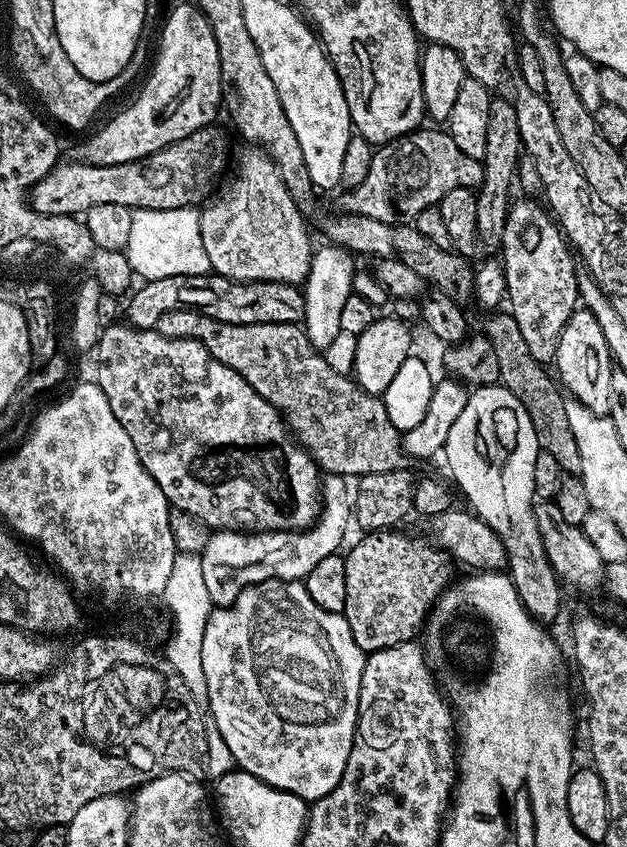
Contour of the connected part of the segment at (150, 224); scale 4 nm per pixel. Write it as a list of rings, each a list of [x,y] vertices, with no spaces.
[[[195,207],[174,210],[150,210],[142,208],[132,213],[130,242],[126,255],[133,273],[141,281],[170,278],[174,274],[209,274],[210,260],[202,246],[199,230],[200,213]]]

